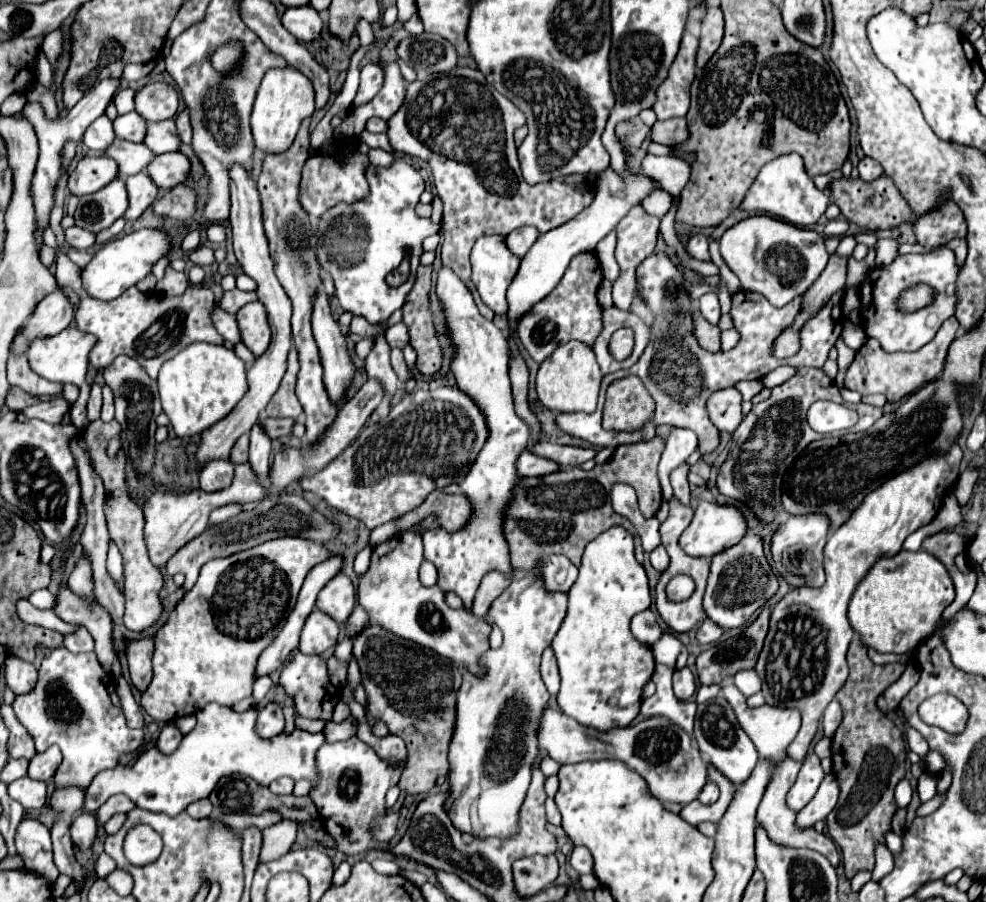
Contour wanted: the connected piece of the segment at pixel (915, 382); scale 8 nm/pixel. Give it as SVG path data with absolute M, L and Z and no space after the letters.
M957 318L945 320L945 324L939 328L939 334L929 344L925 344L923 348L919 348L917 352L911 352L911 354L887 354L887 352L881 350L881 346L877 342L867 340L857 350L855 360L849 366L849 370L847 370L845 388L855 390L861 396L885 394L889 404L895 404L895 402L903 400L905 396L913 394L923 384L927 384L927 382L931 382L931 380L935 380L939 376L939 372L943 370L943 360L947 356L947 348L955 340L957 330L959 330Z

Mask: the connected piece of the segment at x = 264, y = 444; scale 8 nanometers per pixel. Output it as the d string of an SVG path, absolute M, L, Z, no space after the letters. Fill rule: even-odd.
M255 424L251 428L251 446L249 446L249 462L253 466L253 470L257 472L261 484L267 488L269 486L269 478L267 478L267 470L269 470L269 454L271 454L271 438L267 436L263 424Z

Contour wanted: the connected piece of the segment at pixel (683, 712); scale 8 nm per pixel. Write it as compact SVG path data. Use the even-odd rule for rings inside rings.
M657 666L653 674L653 682L657 684L657 692L651 698L645 698L641 704L641 714L645 718L663 716L677 726L681 726L689 736L693 736L693 722L695 722L695 700L681 702L675 698L671 690L671 670L667 666Z

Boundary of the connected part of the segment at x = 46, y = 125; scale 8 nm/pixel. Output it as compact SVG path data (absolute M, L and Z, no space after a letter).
M105 80L105 82L101 82L97 88L89 90L89 94L85 94L69 110L69 114L65 118L49 120L45 116L45 110L43 110L43 106L39 102L27 102L25 108L23 108L23 114L33 124L37 140L39 140L39 160L37 160L37 166L35 166L35 172L33 172L33 180L31 180L31 198L33 198L35 222L37 222L37 230L35 230L35 234L37 234L37 238L35 238L37 252L41 252L41 248L43 248L43 232L49 226L49 216L51 216L51 210L53 210L53 204L55 204L55 188L59 184L59 178L63 176L63 148L65 148L67 142L79 142L83 138L83 132L89 128L89 124L95 118L99 118L101 114L105 114L105 108L107 108L107 104L113 98L117 88L119 88L119 80Z

